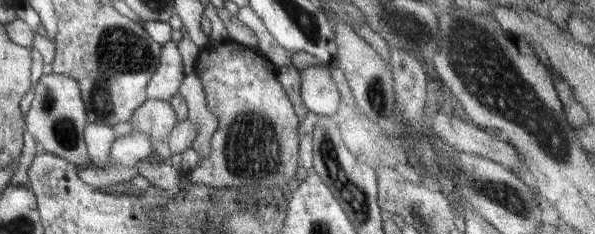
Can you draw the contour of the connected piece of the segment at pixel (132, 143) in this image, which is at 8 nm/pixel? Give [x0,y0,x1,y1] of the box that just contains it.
[107,132,153,167]

